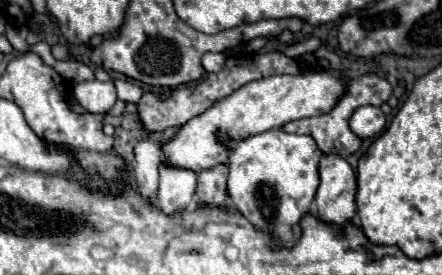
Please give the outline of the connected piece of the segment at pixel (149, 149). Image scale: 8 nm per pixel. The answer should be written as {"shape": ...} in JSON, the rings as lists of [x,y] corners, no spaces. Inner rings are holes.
{"shape":[[[144,138],[134,146],[134,158],[134,176],[138,188],[144,196],[150,196],[150,200],[154,200],[158,190],[158,166],[162,162],[162,146],[154,140]]]}

